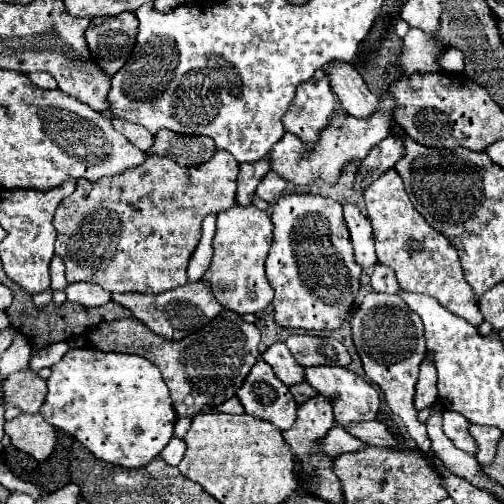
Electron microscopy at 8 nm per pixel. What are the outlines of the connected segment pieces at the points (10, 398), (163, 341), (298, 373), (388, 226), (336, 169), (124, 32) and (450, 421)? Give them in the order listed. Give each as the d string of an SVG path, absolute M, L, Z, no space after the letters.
M32 369L12 373L4 385L6 407L18 407L22 413L38 413L46 395L44 379Z
M222 311L212 323L204 325L202 335L194 333L180 341L170 341L166 337L152 333L134 317L120 321L102 321L100 325L88 329L88 337L90 345L98 351L102 349L134 353L156 363L166 385L172 389L170 395L178 419L194 417L204 409L212 411L230 397L234 397L260 355L256 351L260 343L258 327L242 321L240 315L230 311Z
M274 343L268 347L266 353L262 353L262 359L274 369L276 377L280 377L282 383L286 383L288 387L304 383L304 369L294 361L294 357L290 357L290 351L284 343Z
M390 169L380 175L370 185L370 189L364 191L364 199L366 215L372 223L376 237L378 263L390 267L396 273L400 289L412 293L430 293L438 297L438 301L442 301L450 311L454 311L454 315L460 315L478 327L484 319L474 303L474 291L466 285L456 249L414 209L398 173Z
M387 93L381 94L379 99L379 111L372 113L366 119L350 117L346 113L336 115L334 121L328 125L328 129L324 129L322 139L312 153L302 149L302 141L298 141L298 137L294 137L292 133L284 133L282 141L278 141L278 145L274 145L274 149L268 153L270 163L272 163L272 171L276 171L280 177L292 181L294 185L308 185L308 183L318 181L318 179L334 183L340 177L340 173L348 161L364 159L366 153L374 145L378 145L378 141L382 141L390 135L390 127L394 125L395 100Z
M134 13L118 17L92 19L86 29L86 41L92 57L102 65L106 75L114 75L130 57L138 33L138 19Z
M444 411L442 415L442 429L446 433L446 437L462 451L474 455L476 447L474 447L474 439L468 433L468 425L470 421L466 421L460 413L454 411Z

